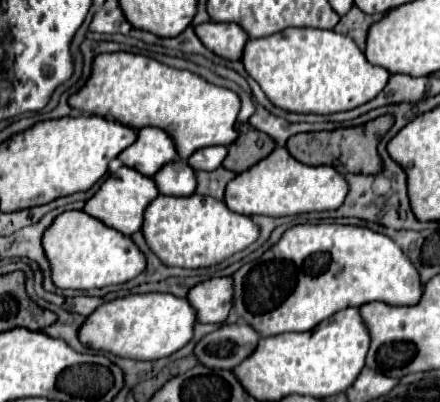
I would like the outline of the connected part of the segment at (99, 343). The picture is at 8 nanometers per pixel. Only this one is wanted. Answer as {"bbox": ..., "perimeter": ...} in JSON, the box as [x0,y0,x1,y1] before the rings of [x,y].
{"bbox":[79,293,197,361],"perimeter":[[[169,293],[127,295],[95,309],[95,313],[91,313],[81,327],[79,339],[83,345],[97,351],[109,351],[137,361],[155,361],[169,357],[191,343],[195,323],[197,313],[187,299]]]}

